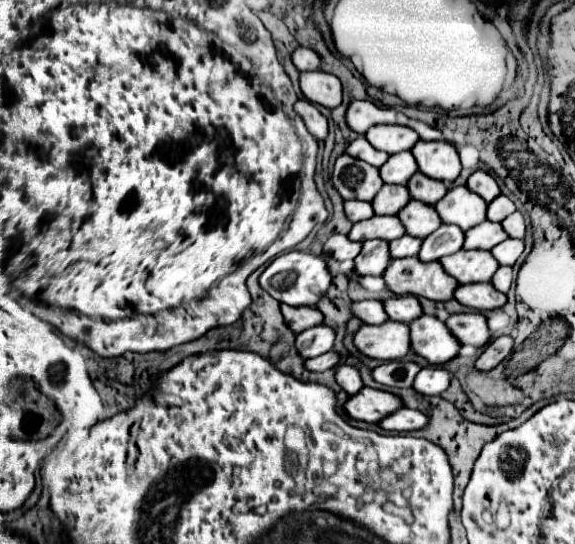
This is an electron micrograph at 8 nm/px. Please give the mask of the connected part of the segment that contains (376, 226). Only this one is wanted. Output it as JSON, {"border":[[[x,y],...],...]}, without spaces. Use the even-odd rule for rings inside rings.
{"border":[[[374,215],[372,219],[358,221],[352,227],[348,237],[352,241],[368,241],[368,239],[394,241],[394,239],[402,237],[404,233],[406,233],[406,229],[404,229],[404,225],[400,223],[398,217],[378,217],[378,215]]]}

